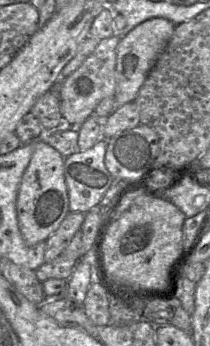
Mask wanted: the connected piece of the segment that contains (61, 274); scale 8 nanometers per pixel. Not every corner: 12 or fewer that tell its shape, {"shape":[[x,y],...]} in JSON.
{"shape":[[82,231],[53,261],[43,263],[40,282],[68,280],[79,261]]}

